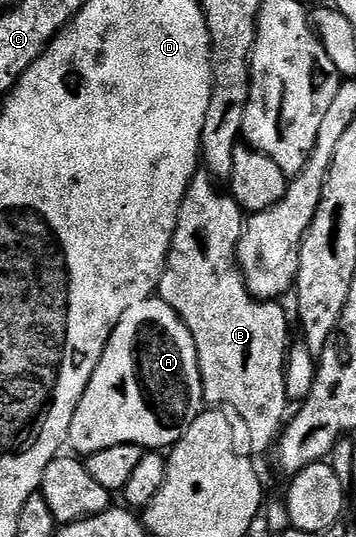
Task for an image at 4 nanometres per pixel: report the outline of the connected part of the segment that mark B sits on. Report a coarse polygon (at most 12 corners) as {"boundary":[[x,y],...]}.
{"boundary":[[199,170],[157,294],[196,341],[207,404],[250,447],[287,422],[278,301],[238,267],[244,212]]}

